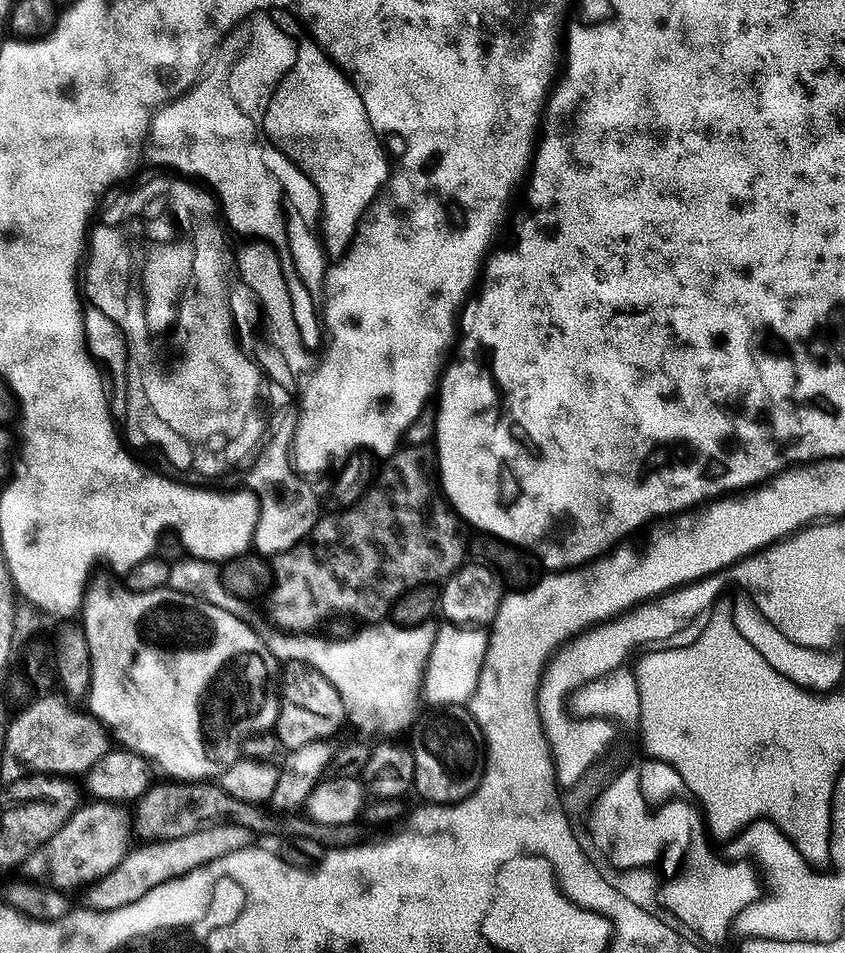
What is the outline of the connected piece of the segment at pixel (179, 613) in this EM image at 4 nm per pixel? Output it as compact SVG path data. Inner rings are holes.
M117 586L117 588L92 588L87 589L84 603L82 605L82 613L84 612L84 621L82 621L82 627L84 630L84 637L88 643L88 649L90 650L90 658L92 659L92 689L88 691L86 697L87 707L90 709L91 715L95 716L105 728L108 729L109 733L114 737L121 749L137 752L139 756L144 757L148 761L149 765L161 768L165 772L165 777L171 778L176 782L208 782L213 778L219 778L223 772L230 766L234 766L234 762L238 762L245 755L244 744L252 737L259 737L264 734L268 728L269 730L275 729L276 720L280 716L280 702L282 699L282 676L281 673L276 673L278 668L278 662L274 658L274 654L270 654L270 650L264 644L264 640L261 638L259 631L254 627L251 628L251 623L248 620L240 620L234 614L230 614L226 610L222 610L222 606L214 606L210 602L206 602L202 598L194 598L190 594L182 594L178 590L168 588L167 590L159 588L158 590L150 590L149 592L130 592L123 586Z

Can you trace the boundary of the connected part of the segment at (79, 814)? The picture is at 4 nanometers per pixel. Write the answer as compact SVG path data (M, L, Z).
M88 802L77 807L72 817L62 825L49 840L22 865L27 879L32 882L43 881L57 890L80 888L102 879L130 850L130 818L116 802Z

